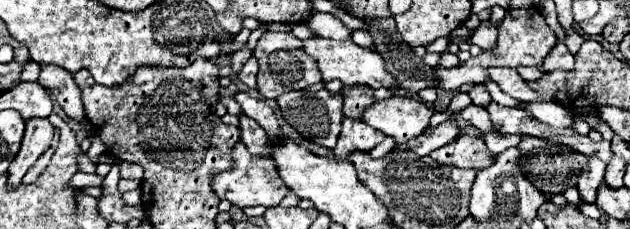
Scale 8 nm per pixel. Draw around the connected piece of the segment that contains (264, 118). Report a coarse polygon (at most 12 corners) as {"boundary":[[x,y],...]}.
{"boundary":[[238,93],[244,115],[252,117],[272,141],[282,129],[264,99]]}

